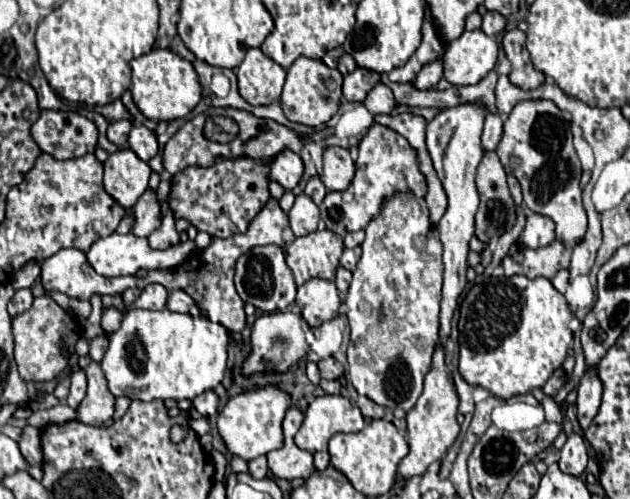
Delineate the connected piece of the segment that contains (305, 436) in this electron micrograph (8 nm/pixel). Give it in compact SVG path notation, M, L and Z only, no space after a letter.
M342 395L316 397L308 409L294 441L310 453L326 451L328 441L336 433L356 433L364 427L364 417L356 405Z

